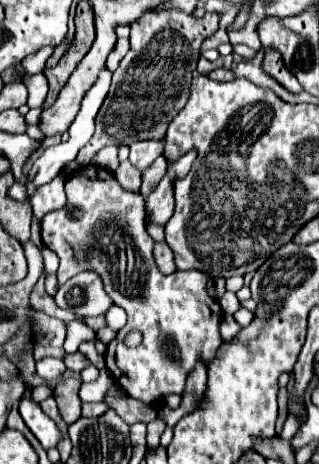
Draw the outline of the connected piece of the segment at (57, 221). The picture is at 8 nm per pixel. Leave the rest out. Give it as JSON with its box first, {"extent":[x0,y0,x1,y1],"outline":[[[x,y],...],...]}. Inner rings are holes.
{"extent":[40,165,222,407],"outline":[[[86,165],[66,179],[66,205],[42,217],[40,235],[44,245],[60,259],[58,287],[82,271],[94,271],[102,279],[110,299],[128,313],[126,327],[118,331],[108,347],[106,367],[130,397],[156,407],[166,395],[182,393],[186,375],[194,369],[200,353],[208,353],[208,359],[214,357],[214,351],[222,343],[218,331],[222,307],[206,291],[212,279],[208,273],[192,269],[182,273],[176,271],[166,277],[158,271],[152,255],[154,239],[146,231],[144,217],[144,197],[140,193],[124,191],[110,171]],[[114,219],[118,219],[118,231],[130,235],[130,239],[98,239],[98,223],[108,227],[114,225]],[[126,241],[130,241],[134,251],[134,267],[126,257],[128,251],[118,253],[118,243],[126,249]],[[132,329],[140,331],[144,337],[142,345],[134,349],[124,345],[124,333]]]}

